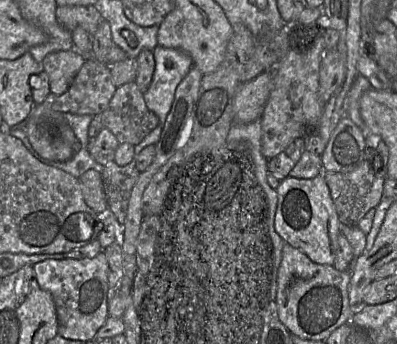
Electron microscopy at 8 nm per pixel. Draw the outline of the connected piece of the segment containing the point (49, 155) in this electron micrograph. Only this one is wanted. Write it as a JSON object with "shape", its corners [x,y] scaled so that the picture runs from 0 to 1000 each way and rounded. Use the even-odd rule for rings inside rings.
{"shape":[[[91,302],[81,317],[63,387],[86,436],[128,468],[171,468],[204,433],[204,416],[161,346],[159,326],[106,302]],[[123,363],[141,369],[139,387],[123,387]]]}

